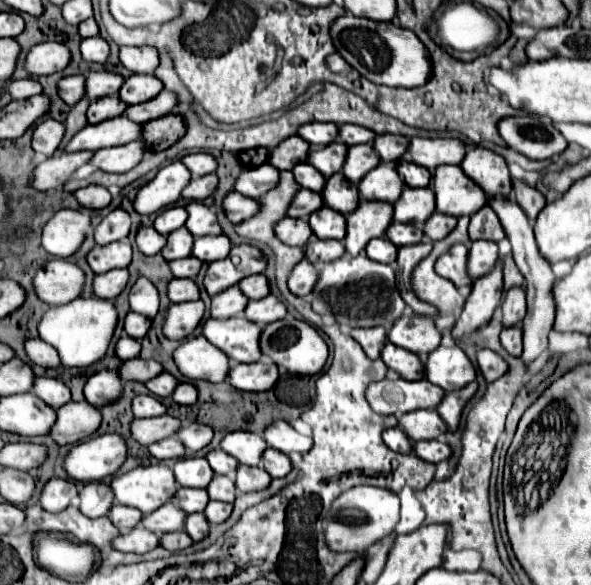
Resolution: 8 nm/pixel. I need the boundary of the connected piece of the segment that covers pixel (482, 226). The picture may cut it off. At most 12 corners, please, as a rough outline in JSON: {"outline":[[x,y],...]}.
{"outline":[[491,206],[471,216],[469,238],[499,242],[505,238]]}

